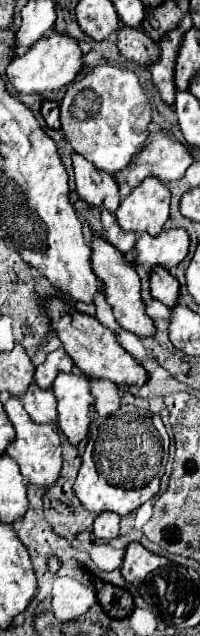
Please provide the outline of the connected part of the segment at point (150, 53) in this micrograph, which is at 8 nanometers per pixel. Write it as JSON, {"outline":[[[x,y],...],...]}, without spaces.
{"outline":[[[121,27],[117,31],[117,47],[123,57],[139,65],[149,65],[153,63],[153,59],[157,59],[157,43],[141,29]]]}

